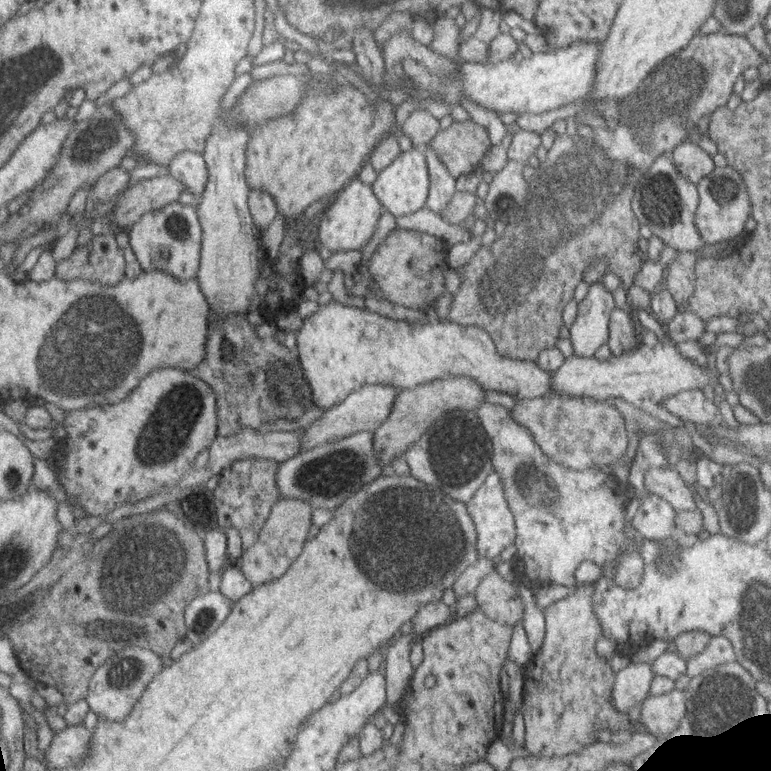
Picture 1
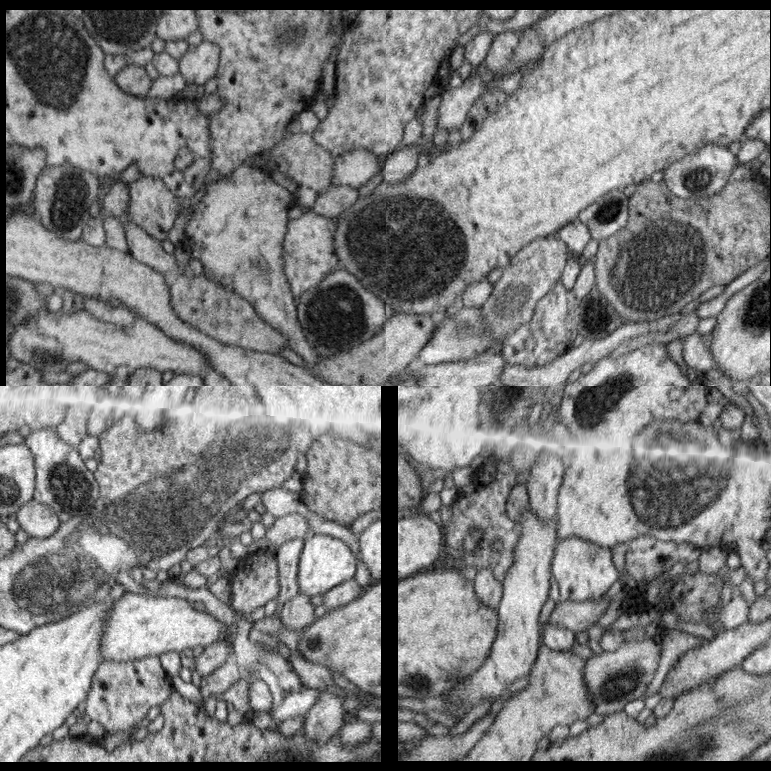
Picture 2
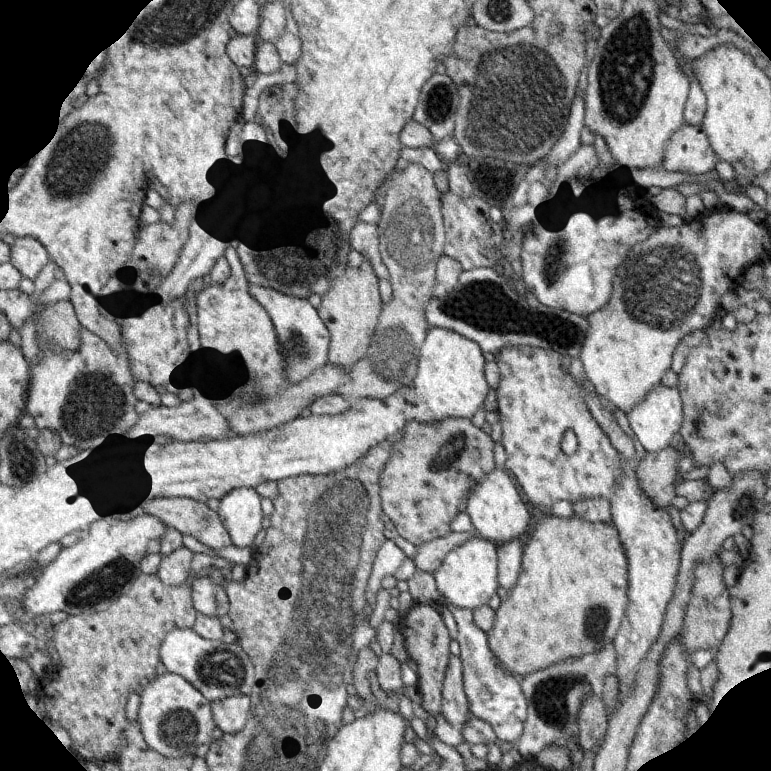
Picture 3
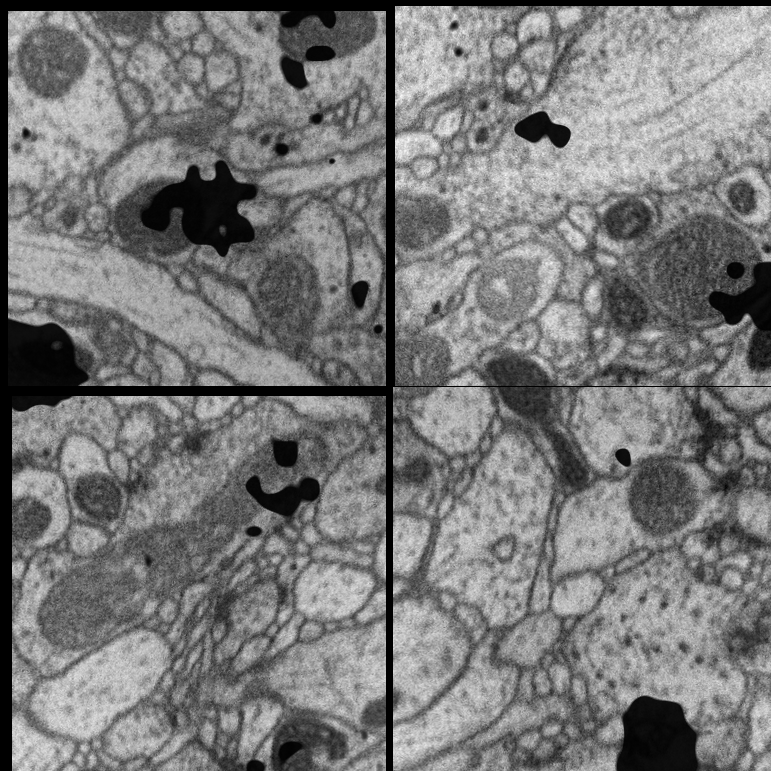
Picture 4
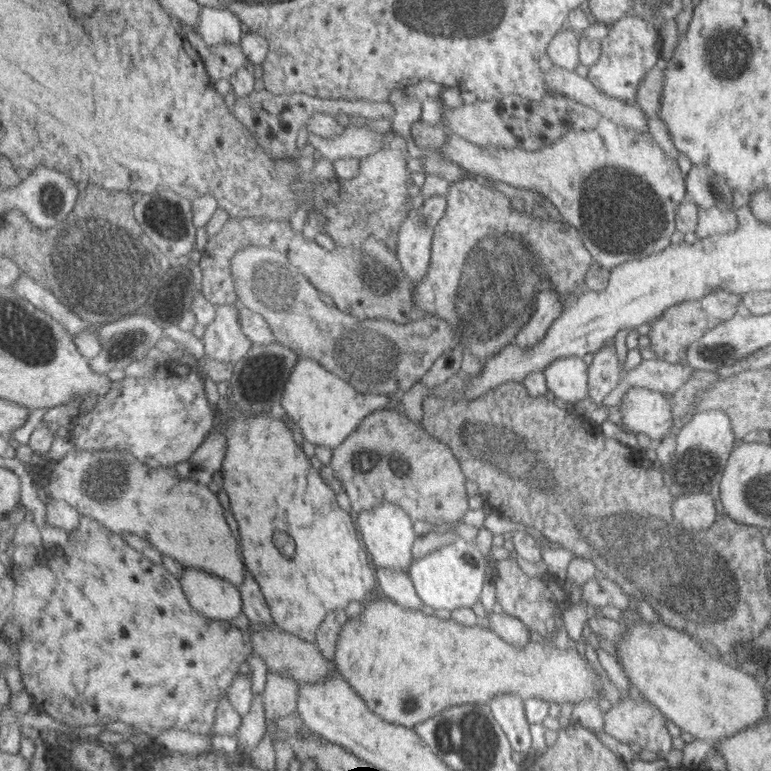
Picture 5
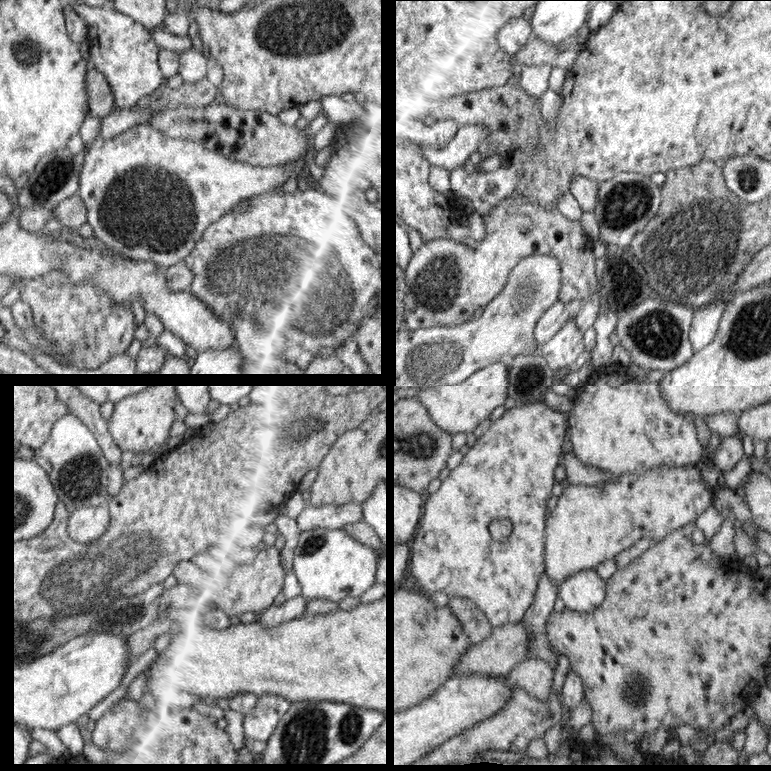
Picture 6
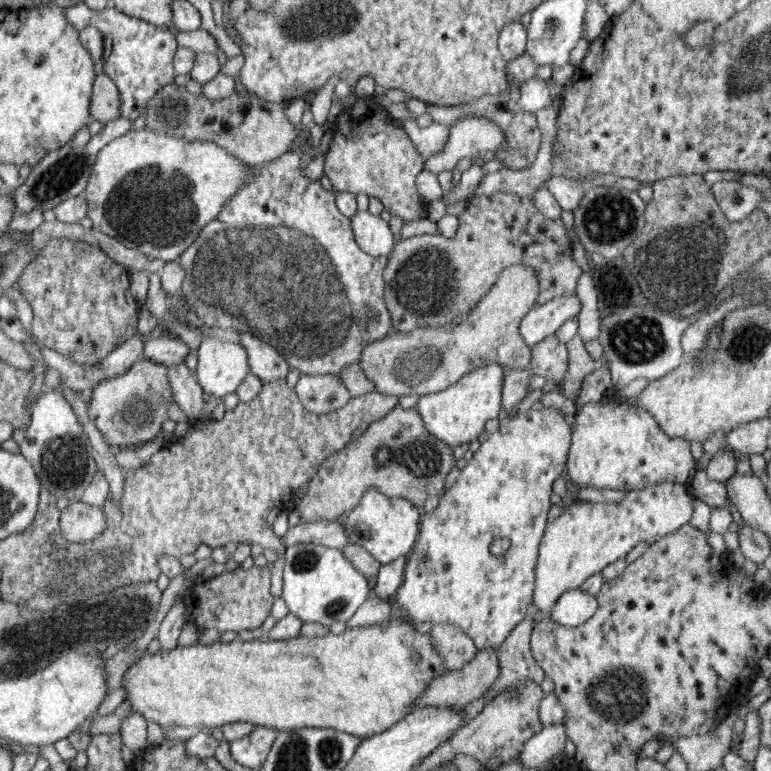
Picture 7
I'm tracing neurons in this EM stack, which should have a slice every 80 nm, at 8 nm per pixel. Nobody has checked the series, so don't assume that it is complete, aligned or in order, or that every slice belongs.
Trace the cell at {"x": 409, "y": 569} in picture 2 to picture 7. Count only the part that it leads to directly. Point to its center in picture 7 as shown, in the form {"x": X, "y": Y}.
{"x": 387, "y": 527}

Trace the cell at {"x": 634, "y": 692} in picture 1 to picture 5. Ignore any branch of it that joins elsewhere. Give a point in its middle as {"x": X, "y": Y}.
{"x": 562, "y": 49}

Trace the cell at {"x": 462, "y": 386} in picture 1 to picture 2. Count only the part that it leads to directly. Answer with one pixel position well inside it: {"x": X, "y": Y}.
{"x": 376, "y": 366}

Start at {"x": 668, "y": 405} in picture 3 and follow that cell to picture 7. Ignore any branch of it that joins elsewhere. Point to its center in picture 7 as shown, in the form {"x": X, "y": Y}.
{"x": 574, "y": 608}

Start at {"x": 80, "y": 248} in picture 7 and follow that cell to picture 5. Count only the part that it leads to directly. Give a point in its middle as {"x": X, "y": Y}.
{"x": 681, "y": 324}

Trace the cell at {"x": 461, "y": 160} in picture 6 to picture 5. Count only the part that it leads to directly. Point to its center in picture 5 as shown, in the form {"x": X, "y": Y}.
{"x": 357, "y": 141}

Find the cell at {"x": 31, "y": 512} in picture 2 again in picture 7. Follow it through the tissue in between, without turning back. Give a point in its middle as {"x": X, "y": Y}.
{"x": 81, "y": 523}

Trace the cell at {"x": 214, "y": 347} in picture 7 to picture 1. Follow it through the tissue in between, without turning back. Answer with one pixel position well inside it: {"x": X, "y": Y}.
{"x": 590, "y": 330}

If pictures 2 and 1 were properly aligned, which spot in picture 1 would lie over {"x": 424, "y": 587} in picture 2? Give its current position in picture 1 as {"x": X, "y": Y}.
{"x": 323, "y": 183}

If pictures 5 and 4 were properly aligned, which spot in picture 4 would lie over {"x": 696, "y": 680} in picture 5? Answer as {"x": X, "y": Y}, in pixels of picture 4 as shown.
{"x": 85, "y": 691}

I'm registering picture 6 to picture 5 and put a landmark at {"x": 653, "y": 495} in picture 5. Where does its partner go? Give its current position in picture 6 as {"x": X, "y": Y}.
{"x": 121, "y": 509}

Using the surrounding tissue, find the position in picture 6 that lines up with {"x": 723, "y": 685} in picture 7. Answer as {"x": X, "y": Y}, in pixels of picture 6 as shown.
{"x": 737, "y": 682}

